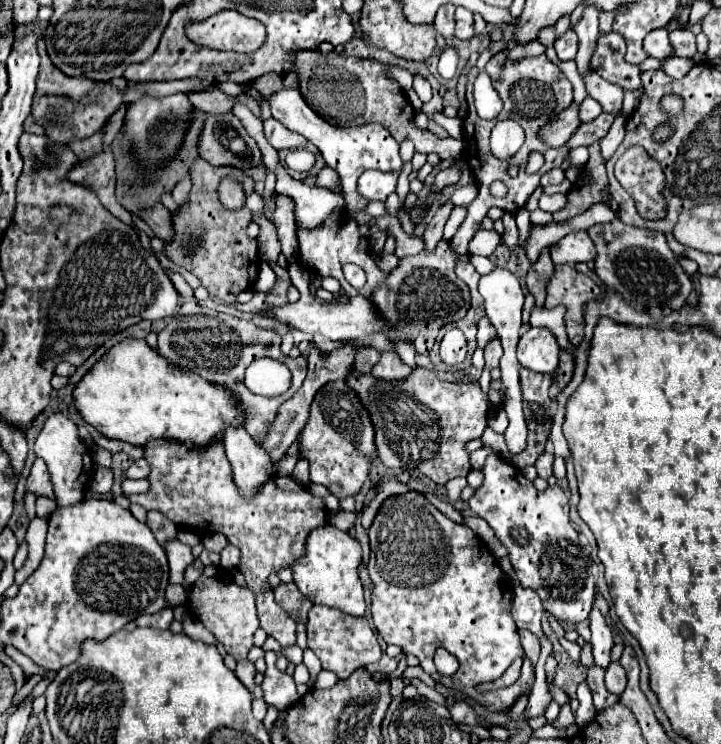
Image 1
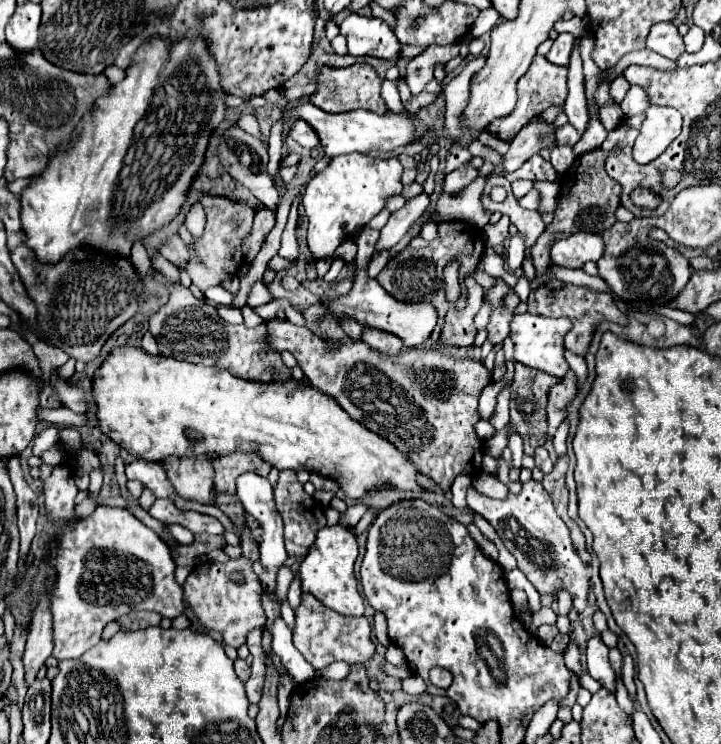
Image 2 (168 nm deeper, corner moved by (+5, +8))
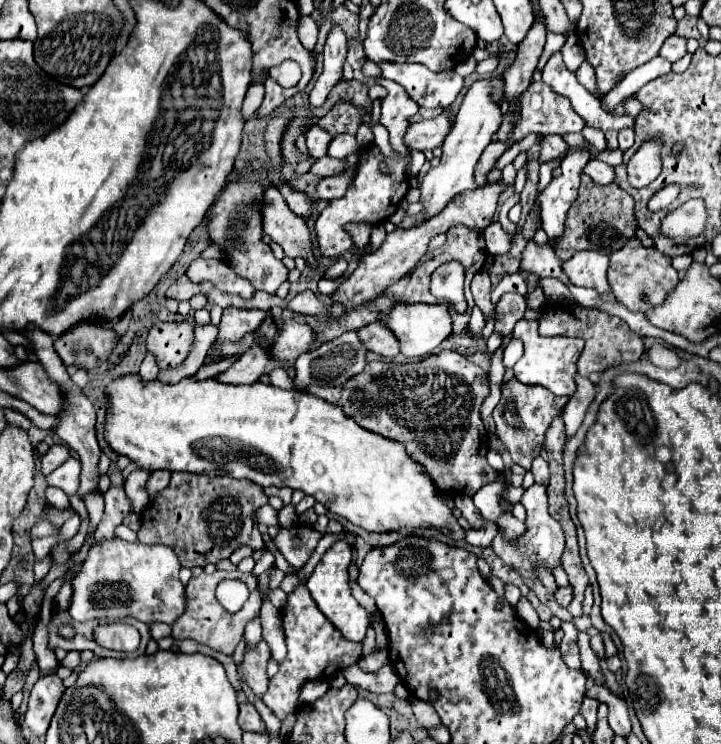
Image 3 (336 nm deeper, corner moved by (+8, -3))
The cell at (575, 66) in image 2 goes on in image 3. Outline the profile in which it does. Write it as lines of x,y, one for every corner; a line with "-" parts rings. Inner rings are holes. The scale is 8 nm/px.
567,155
563,159
563,173
555,177
545,191
539,195
541,199
541,227
551,241
559,239
565,231
565,217
571,203
577,197
579,177
589,163
591,155

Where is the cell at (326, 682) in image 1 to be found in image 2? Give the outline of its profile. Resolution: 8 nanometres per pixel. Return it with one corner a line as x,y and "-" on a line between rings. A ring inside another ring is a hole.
334,662
334,664
326,666
324,670
320,670
318,674
328,680
342,680
348,676
348,672
350,672
350,666
346,662

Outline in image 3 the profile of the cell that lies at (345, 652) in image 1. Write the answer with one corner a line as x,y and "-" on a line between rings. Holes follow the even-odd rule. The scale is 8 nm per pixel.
305,585
297,587
289,597
287,605
281,611
283,619
283,631
287,641
287,657
279,663
277,675
269,681
269,689
263,695
263,703
283,721
289,713
295,713
299,689
305,681
311,679
323,679
339,669
345,669
361,659
361,643
351,643
343,639
343,635
333,627
331,621
315,607
315,601
311,599
311,593

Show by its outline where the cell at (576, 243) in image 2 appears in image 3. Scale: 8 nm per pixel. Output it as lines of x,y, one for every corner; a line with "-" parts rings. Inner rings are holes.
595,251
575,253
569,261
563,263
563,271
567,273
573,285
591,287
599,295
609,291
607,269
609,269
609,257

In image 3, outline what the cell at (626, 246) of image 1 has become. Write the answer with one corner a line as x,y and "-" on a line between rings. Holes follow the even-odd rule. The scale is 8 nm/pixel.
639,239
627,241
627,245
611,255
609,265
609,285
611,293
619,303
623,303
629,311
649,311
651,307
663,303
663,299
673,291
679,283
679,273
673,269
671,259
657,249
645,249

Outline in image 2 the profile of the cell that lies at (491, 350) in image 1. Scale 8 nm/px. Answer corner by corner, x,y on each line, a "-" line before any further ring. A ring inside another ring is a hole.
510,292
510,296
506,296
506,308
498,308
498,312
492,312
490,322
488,322
488,342
492,344
500,344
504,340
504,336
510,332
508,324
514,316
514,308
518,306
518,296
514,292

